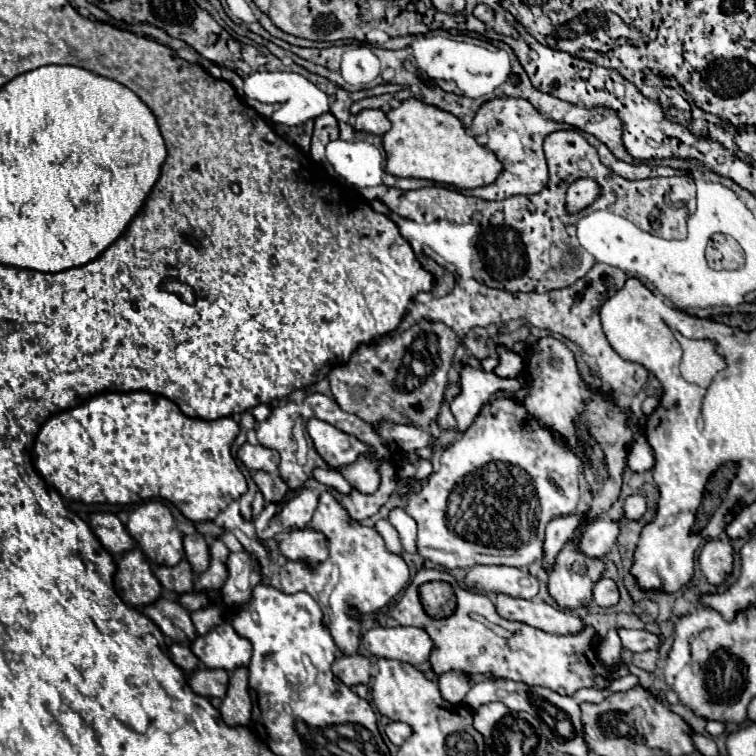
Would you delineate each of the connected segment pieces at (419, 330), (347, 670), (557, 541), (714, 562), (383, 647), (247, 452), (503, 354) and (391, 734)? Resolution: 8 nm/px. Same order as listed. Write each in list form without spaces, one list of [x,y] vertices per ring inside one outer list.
[[[416,323],[404,333],[380,339],[380,343],[362,345],[346,365],[330,371],[334,399],[342,411],[358,415],[370,425],[394,421],[428,427],[442,407],[456,347],[458,337],[444,323]]]
[[[348,655],[348,657],[338,657],[332,665],[332,673],[346,683],[348,687],[368,683],[370,679],[370,661],[362,655]]]
[[[572,513],[566,517],[552,519],[546,527],[546,541],[544,541],[544,555],[554,563],[560,547],[564,547],[576,533],[578,527],[586,523],[586,513]]]
[[[724,532],[718,538],[710,539],[698,557],[700,569],[708,583],[720,585],[732,573],[733,548],[731,540]]]
[[[376,627],[368,629],[362,637],[364,647],[384,659],[396,659],[410,665],[428,661],[434,641],[424,629],[418,627]]]
[[[244,443],[238,451],[238,459],[248,467],[248,469],[256,469],[256,471],[266,471],[266,473],[276,473],[278,471],[278,463],[280,463],[280,455],[274,449],[262,447],[262,445],[250,445]]]
[[[498,345],[498,357],[499,364],[494,373],[502,378],[517,378],[522,371],[522,357],[504,345]]]
[[[388,723],[386,735],[394,745],[400,747],[412,735],[412,727],[408,723]]]

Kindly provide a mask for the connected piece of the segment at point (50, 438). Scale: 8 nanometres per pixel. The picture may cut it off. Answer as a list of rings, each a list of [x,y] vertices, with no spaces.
[[[148,391],[96,395],[80,407],[60,411],[40,427],[34,443],[34,465],[48,485],[64,499],[82,503],[132,505],[146,499],[166,499],[190,521],[214,521],[230,501],[246,493],[246,479],[240,473],[230,447],[238,435],[232,417],[214,421],[186,417],[176,403]]]

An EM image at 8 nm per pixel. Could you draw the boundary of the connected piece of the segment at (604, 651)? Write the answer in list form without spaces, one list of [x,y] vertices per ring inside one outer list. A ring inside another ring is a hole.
[[[612,627],[608,631],[608,637],[602,641],[602,645],[598,649],[602,663],[618,663],[620,649],[622,649],[622,643],[620,643],[620,637],[618,637],[618,627]]]

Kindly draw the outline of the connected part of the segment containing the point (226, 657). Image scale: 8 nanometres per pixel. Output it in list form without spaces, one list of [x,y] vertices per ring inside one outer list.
[[[222,623],[200,635],[190,649],[198,655],[200,663],[208,669],[224,669],[232,673],[238,667],[250,663],[252,645],[246,637],[240,637],[230,623]]]

